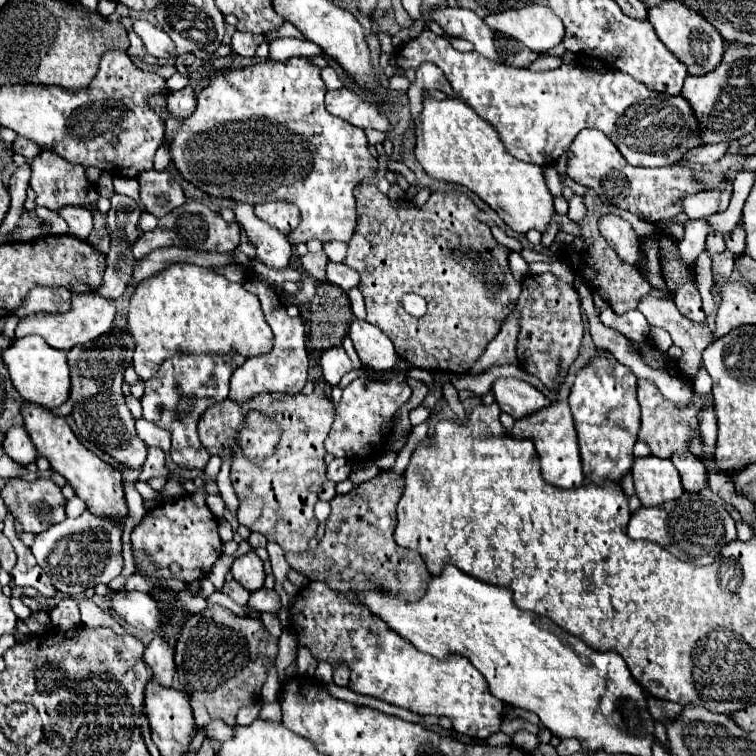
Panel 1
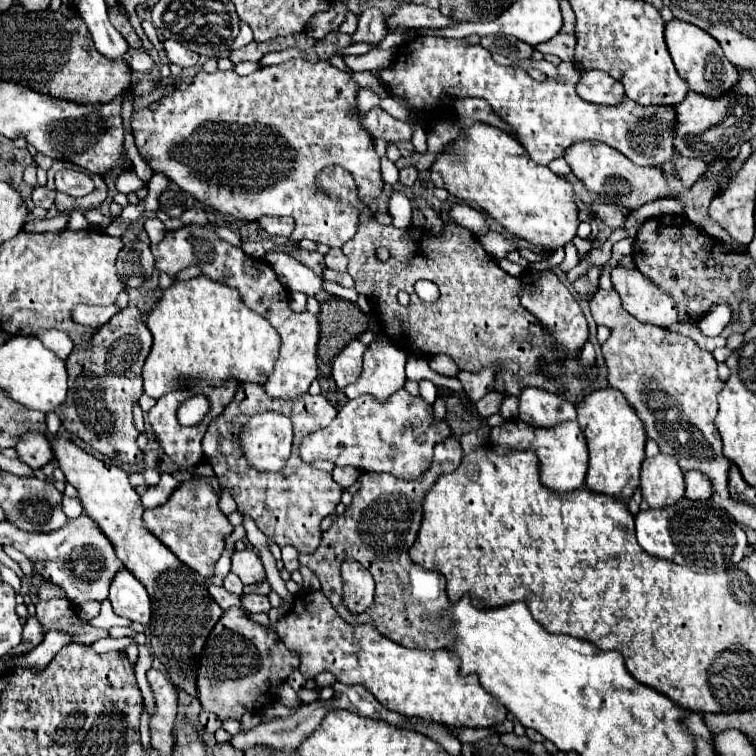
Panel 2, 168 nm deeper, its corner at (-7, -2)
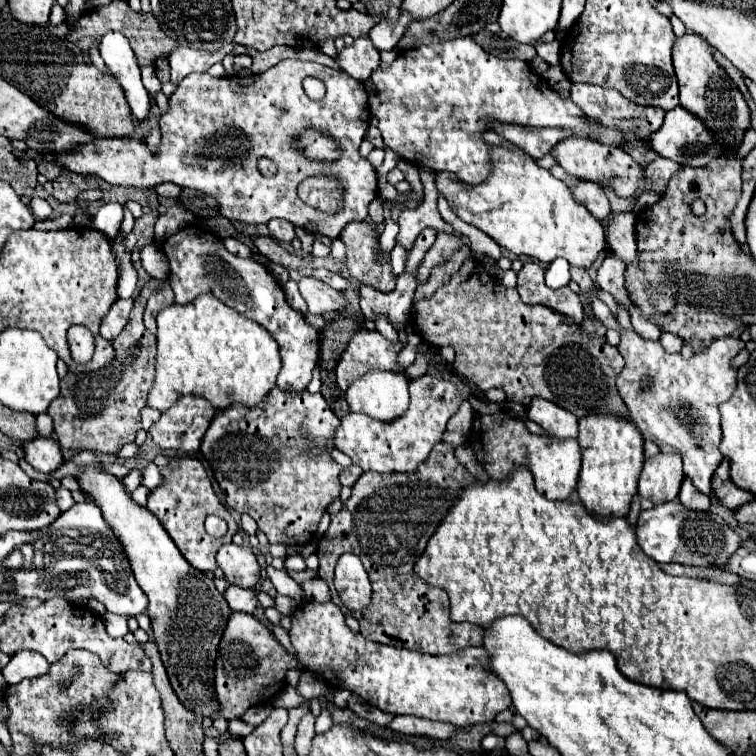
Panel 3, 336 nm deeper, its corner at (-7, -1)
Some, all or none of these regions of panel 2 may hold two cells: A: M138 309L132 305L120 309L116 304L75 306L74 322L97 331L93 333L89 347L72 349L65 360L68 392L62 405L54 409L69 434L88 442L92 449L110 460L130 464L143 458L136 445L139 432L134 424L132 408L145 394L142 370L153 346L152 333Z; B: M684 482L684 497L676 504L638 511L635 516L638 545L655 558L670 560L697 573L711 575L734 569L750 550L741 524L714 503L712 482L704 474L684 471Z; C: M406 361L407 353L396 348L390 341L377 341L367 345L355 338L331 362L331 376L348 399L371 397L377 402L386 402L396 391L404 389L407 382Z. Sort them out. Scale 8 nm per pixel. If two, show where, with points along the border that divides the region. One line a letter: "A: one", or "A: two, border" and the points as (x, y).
A: two, border (121, 309), (109, 321), (97, 329)
B: two, border (684, 497), (690, 500), (711, 498)
C: two, border (369, 345), (362, 356), (362, 368), (359, 375), (343, 389)

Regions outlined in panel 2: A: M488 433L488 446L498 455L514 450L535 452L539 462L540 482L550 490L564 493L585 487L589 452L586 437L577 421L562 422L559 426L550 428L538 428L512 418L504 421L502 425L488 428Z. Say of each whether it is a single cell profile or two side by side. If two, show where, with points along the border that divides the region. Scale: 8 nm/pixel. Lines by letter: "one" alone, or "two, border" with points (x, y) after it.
A: one

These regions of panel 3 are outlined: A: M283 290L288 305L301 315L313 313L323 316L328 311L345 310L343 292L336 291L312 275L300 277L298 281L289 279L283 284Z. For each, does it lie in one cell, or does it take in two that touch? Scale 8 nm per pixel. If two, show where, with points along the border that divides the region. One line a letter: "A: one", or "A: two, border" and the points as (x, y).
A: two, border (297, 281), (299, 293), (306, 305), (306, 312)

